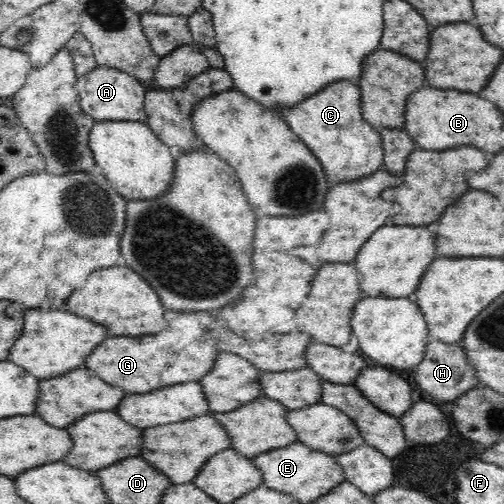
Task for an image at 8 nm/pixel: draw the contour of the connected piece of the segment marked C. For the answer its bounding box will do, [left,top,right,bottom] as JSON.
[279,80,384,185]

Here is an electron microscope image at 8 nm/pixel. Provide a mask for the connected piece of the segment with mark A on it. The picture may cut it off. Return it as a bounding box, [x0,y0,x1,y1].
[76,65,146,123]

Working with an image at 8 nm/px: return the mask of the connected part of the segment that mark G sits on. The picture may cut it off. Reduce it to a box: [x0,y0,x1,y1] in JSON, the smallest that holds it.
[86,309,223,394]

